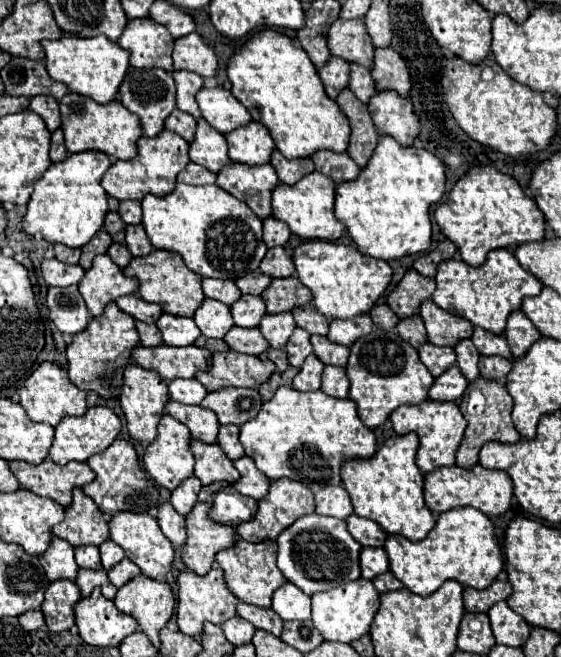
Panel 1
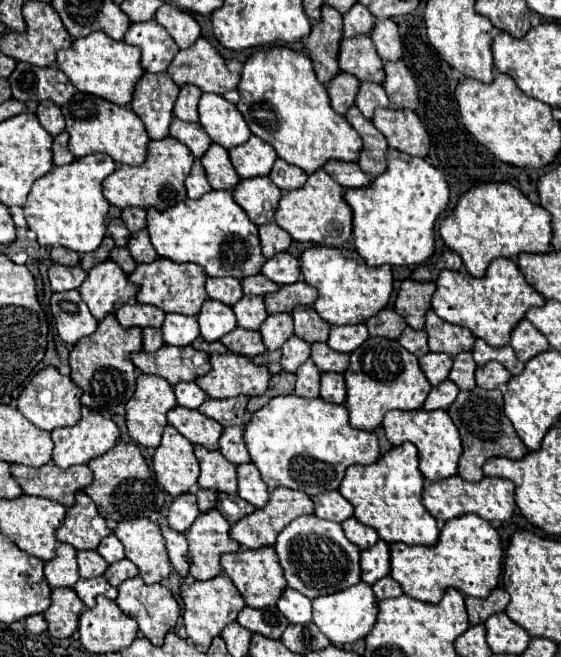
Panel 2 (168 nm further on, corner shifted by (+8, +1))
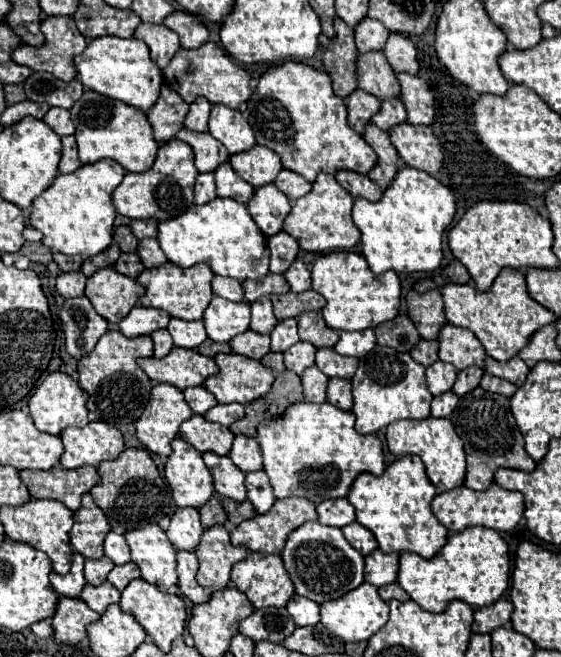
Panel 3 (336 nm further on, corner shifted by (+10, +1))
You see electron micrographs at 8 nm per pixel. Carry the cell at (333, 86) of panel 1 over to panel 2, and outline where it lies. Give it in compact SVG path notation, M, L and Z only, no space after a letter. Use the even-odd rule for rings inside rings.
M340 73L338 77L334 77L334 81L328 85L328 95L332 101L332 107L338 115L346 115L346 111L354 105L356 95L358 95L358 87L360 81L356 77L350 77L346 73Z

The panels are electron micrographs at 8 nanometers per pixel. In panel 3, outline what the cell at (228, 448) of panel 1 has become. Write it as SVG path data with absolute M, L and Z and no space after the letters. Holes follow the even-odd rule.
M236 435L228 457L244 473L262 469L262 455L260 455L260 447L258 447L258 443L256 443L254 437Z

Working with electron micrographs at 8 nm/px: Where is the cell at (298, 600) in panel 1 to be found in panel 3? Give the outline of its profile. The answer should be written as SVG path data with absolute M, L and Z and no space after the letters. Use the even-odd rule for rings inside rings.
M294 595L288 605L286 605L288 613L292 615L294 623L298 627L302 625L316 625L320 621L320 605L314 603L314 601L308 601L308 597L300 597L300 595Z

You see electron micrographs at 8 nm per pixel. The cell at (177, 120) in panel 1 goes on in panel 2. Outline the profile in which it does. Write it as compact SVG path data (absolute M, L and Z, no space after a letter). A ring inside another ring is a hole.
M176 117L172 121L172 125L170 125L170 135L174 139L178 139L180 143L188 145L188 149L194 153L196 159L202 159L206 149L212 143L208 133L202 129L200 123L186 123L186 121L178 121Z

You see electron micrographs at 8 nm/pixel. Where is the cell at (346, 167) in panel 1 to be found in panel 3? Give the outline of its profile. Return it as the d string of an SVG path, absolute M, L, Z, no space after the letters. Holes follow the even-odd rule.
M336 171L336 181L350 193L350 195L356 195L356 197L364 197L368 201L378 201L382 197L382 189L372 183L368 179L368 175L358 175L358 173L352 173L352 171Z

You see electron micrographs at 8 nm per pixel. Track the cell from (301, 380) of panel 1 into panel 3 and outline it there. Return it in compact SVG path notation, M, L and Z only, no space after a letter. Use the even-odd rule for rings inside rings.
M308 367L302 375L302 387L304 387L304 399L310 403L324 403L326 401L326 385L328 377L316 367Z

